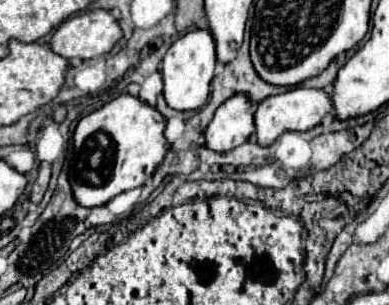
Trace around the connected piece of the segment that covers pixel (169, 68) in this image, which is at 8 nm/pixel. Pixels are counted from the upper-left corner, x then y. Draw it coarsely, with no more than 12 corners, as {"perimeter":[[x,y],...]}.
{"perimeter":[[196,28],[162,62],[170,108],[198,110],[210,94],[216,42]]}

